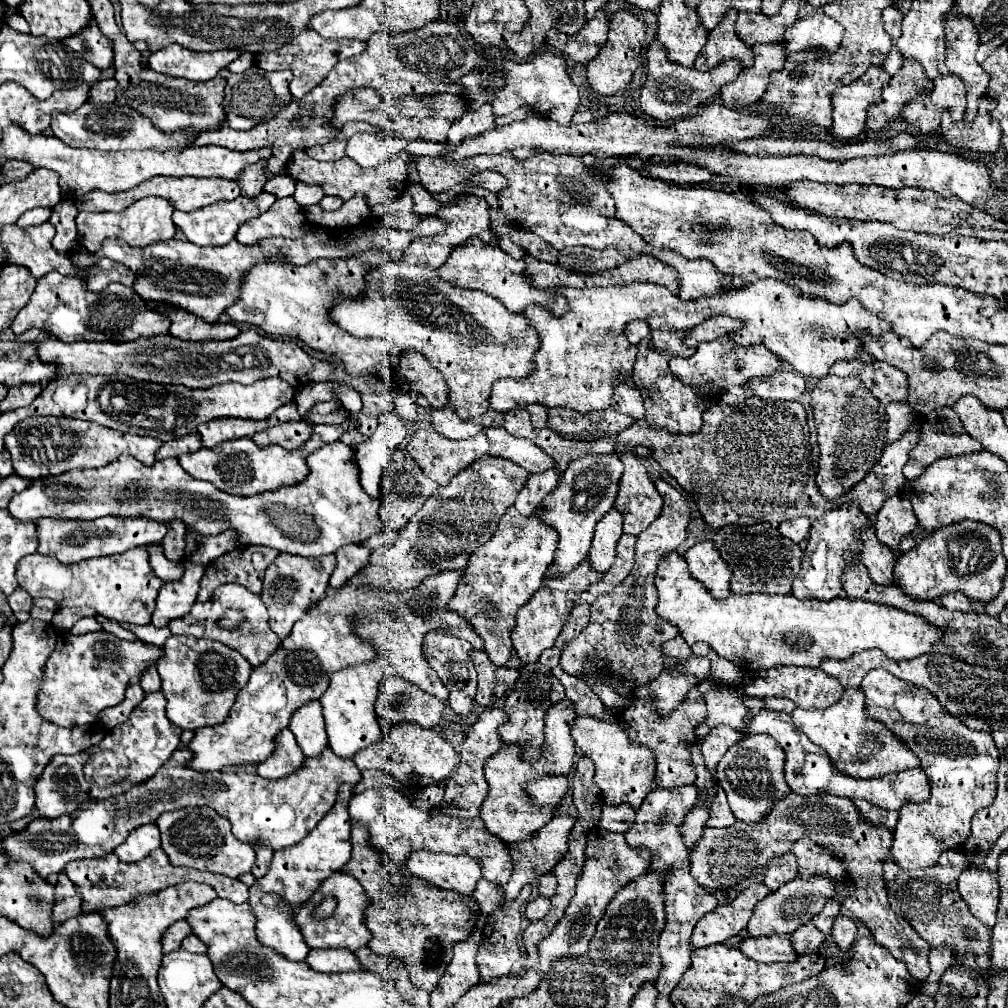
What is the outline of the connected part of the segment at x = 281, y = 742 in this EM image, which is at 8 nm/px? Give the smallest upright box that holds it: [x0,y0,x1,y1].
[258,728,304,778]

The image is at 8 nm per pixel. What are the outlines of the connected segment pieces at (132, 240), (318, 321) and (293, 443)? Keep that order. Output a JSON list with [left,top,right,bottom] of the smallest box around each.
[[76,196,176,252],[226,250,402,389],[252,422,312,450]]

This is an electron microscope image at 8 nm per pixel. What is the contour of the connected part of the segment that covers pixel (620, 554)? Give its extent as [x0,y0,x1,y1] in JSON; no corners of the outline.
[608,534,636,580]

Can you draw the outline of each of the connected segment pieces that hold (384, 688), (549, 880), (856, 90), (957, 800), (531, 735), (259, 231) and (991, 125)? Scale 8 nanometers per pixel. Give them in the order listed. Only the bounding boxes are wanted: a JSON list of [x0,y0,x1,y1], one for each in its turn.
[[376,676,444,728],[538,874,556,896],[832,66,890,142],[862,670,998,870],[498,662,564,760],[236,196,316,244],[942,112,1002,152]]

